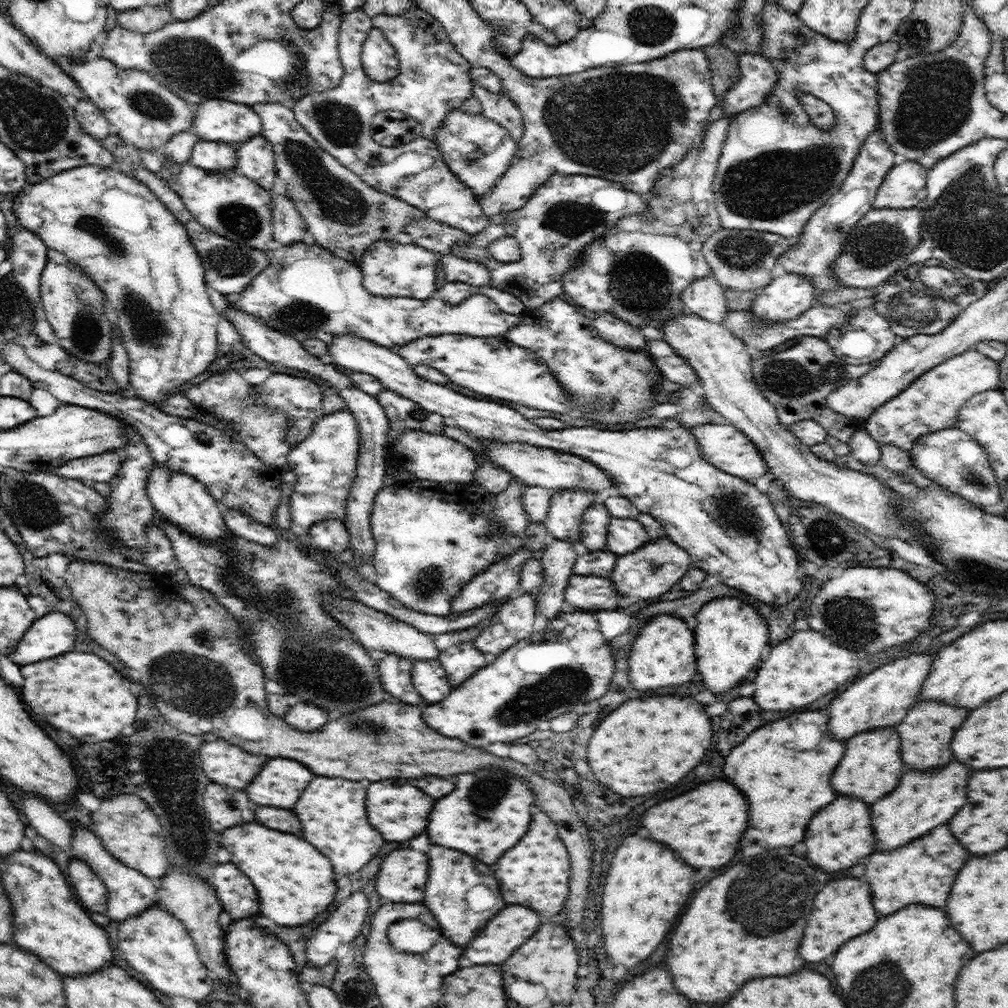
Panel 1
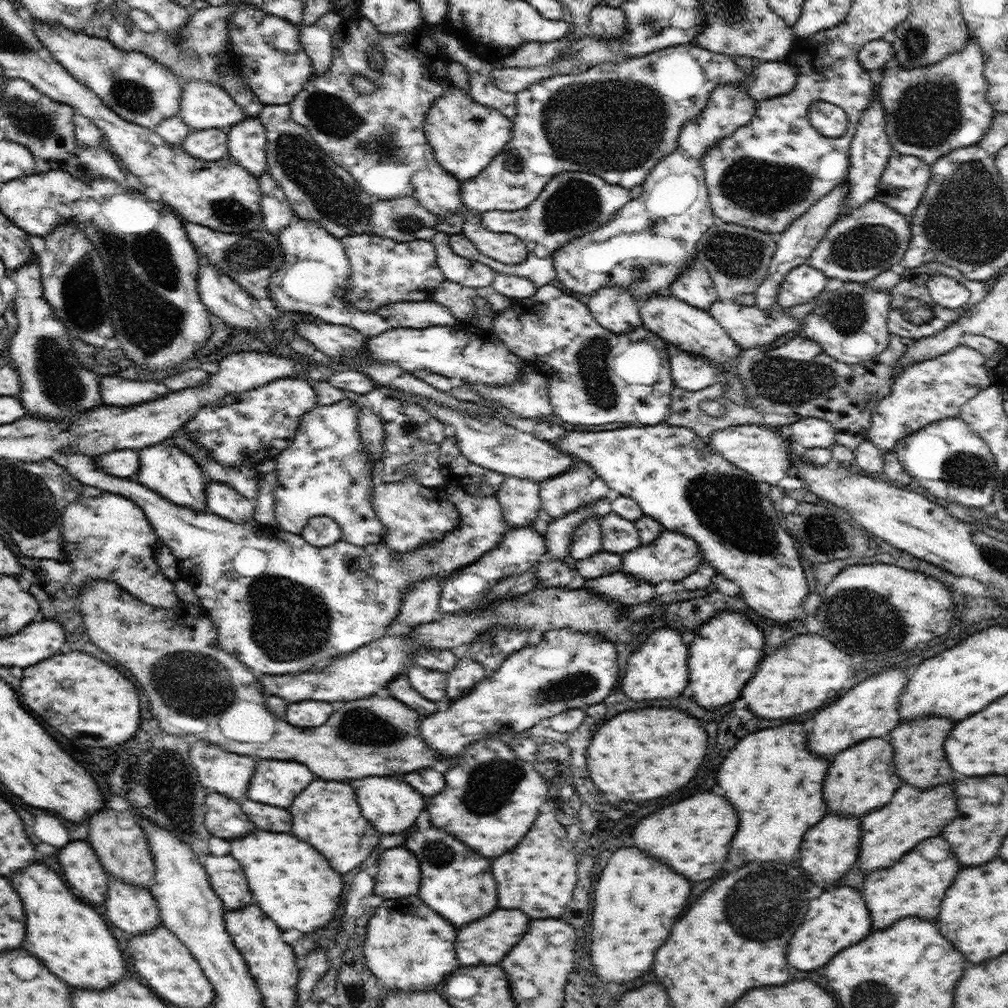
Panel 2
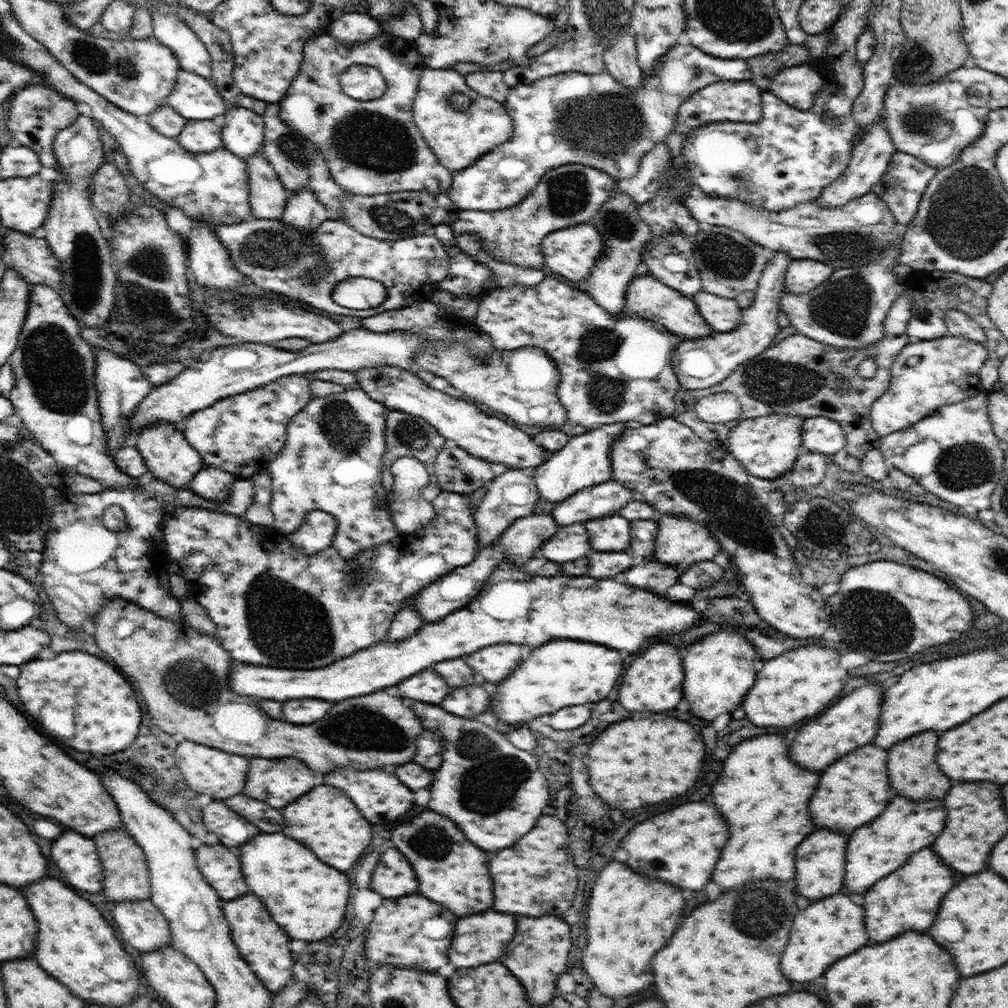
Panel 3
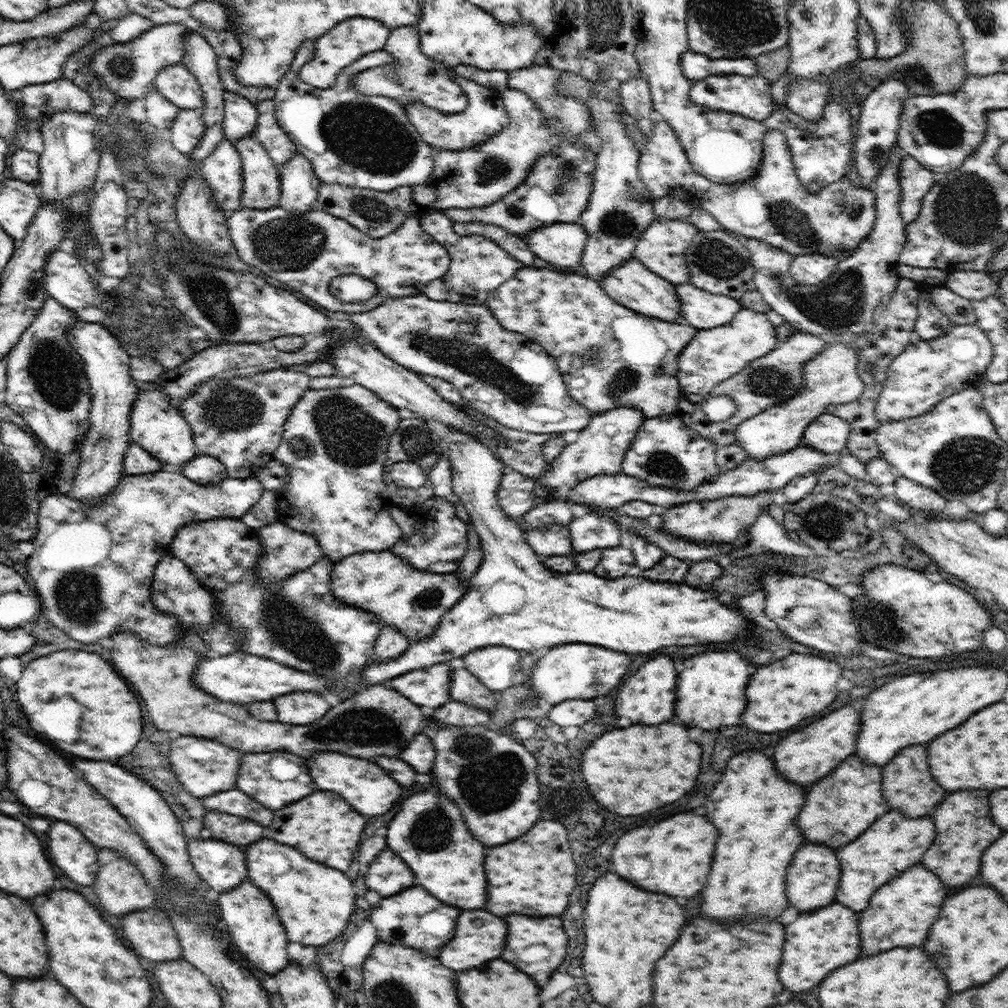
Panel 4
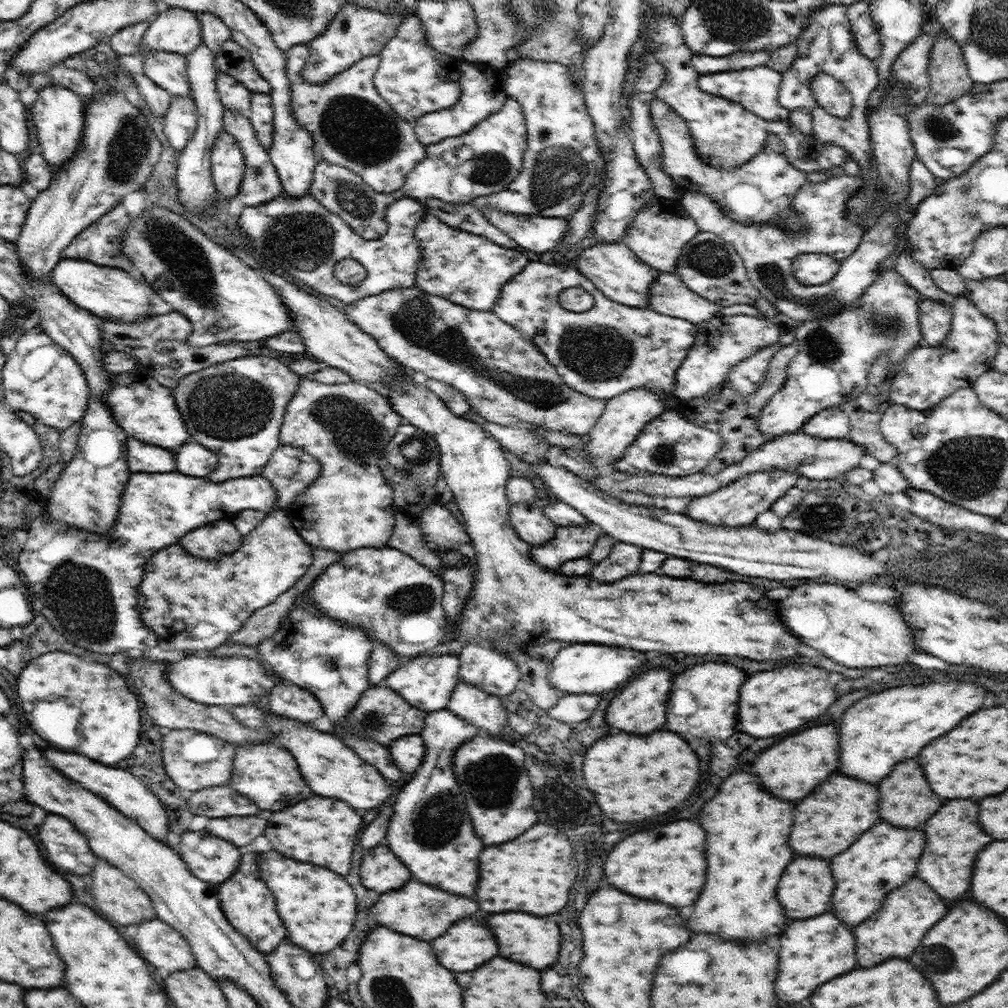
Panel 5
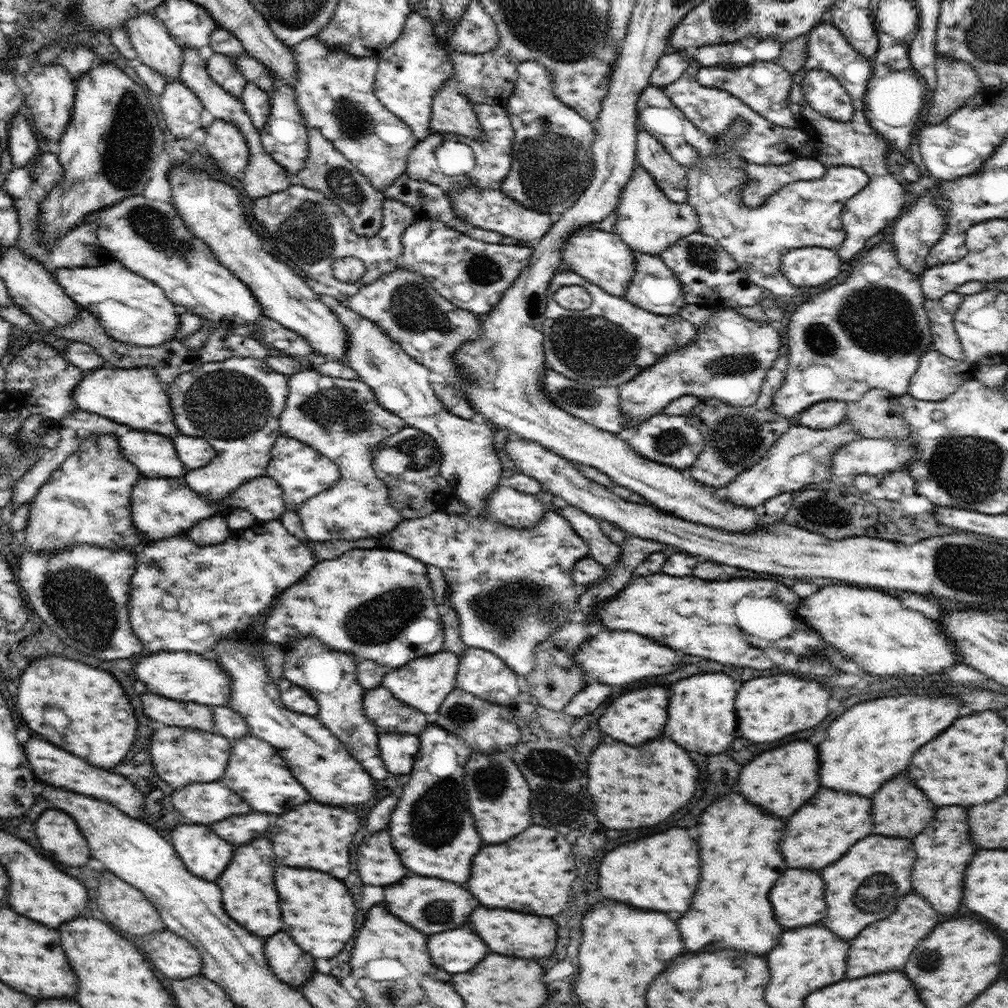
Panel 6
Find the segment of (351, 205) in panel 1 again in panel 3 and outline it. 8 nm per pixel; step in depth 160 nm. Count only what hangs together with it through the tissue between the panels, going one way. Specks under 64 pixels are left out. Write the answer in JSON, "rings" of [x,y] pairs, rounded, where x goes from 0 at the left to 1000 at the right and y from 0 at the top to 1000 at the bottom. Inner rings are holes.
{"rings":[[[268,101],[265,102],[264,109],[260,113],[263,123],[261,139],[262,155],[276,172],[278,181],[280,181],[282,188],[287,192],[290,189],[298,189],[298,188],[306,186],[306,188],[310,188],[310,191],[314,194],[316,201],[320,202],[323,208],[332,212],[332,216],[335,218],[341,218],[340,212],[342,212],[342,208],[338,194],[344,192],[344,190],[341,190],[331,181],[324,164],[324,159],[313,146],[313,143],[308,141],[304,136],[295,133],[294,130],[290,130],[283,121],[280,121],[280,118],[277,116],[278,108],[278,103]]]}

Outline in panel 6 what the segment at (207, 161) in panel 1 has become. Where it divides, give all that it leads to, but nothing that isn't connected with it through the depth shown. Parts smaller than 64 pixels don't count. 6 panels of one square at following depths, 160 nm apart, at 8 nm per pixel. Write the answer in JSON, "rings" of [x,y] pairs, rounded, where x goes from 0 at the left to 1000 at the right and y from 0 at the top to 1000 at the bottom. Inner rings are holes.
{"rings":[[[167,77],[158,104],[167,129],[175,137],[188,137],[192,129],[200,126],[201,103],[183,81]]]}

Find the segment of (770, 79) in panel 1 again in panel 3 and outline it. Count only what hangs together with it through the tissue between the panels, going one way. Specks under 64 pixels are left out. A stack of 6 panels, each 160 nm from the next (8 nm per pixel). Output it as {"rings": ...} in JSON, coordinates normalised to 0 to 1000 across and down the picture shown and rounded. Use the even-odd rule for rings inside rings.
{"rings":[[[805,63],[775,67],[764,82],[763,91],[792,109],[804,109],[809,93],[817,84],[814,70]]]}

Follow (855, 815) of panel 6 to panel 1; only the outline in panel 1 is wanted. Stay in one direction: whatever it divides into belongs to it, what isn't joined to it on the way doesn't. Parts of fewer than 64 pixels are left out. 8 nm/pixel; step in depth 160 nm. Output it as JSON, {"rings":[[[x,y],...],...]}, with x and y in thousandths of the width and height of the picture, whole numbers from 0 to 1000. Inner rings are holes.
{"rings":[[[879,721],[852,726],[839,738],[839,748],[827,766],[825,780],[829,786],[839,786],[849,792],[865,798],[871,792],[877,792],[897,768],[897,755],[894,749],[894,732],[889,721]]]}

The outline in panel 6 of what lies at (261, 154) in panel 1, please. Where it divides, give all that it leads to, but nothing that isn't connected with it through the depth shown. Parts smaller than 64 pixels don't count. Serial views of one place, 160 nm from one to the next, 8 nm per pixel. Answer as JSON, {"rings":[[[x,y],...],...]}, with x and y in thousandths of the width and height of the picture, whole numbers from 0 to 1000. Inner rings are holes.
{"rings":[[[212,53],[208,59],[204,60],[204,64],[206,73],[216,85],[240,99],[245,79],[230,58]]]}

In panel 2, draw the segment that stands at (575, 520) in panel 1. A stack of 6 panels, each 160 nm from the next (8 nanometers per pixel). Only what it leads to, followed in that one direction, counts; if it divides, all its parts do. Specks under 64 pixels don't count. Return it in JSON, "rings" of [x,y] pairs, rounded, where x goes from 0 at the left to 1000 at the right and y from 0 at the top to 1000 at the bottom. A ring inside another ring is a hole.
{"rings":[[[573,454],[565,466],[534,480],[538,504],[548,515],[558,514],[576,502],[600,494],[605,485],[582,458]]]}

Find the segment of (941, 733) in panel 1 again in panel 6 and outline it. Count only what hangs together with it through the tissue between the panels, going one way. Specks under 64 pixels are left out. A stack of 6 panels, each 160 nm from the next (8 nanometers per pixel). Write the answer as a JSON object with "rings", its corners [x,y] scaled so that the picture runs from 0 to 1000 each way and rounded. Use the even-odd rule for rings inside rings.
{"rings":[[[893,768],[893,770],[885,772],[883,776],[879,776],[875,780],[875,788],[871,784],[871,788],[867,788],[865,796],[867,796],[867,802],[865,802],[867,827],[877,827],[877,829],[907,831],[921,819],[923,813],[927,813],[927,808],[929,808],[929,800],[919,792],[919,788],[907,776],[901,774],[899,768]]]}

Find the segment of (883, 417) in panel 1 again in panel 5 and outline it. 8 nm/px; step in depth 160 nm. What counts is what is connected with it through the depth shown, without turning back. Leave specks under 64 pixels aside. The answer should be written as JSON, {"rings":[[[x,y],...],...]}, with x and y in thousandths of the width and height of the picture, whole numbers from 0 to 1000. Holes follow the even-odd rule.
{"rings":[[[959,294],[945,296],[942,326],[936,342],[927,345],[931,353],[917,353],[917,344],[902,347],[884,375],[883,400],[916,407],[932,401],[946,388],[965,384],[965,379],[985,365],[992,335],[986,318]]]}

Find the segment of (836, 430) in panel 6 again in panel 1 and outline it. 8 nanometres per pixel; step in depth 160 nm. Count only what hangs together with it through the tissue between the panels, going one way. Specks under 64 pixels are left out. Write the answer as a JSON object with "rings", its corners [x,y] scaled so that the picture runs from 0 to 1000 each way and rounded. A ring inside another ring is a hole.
{"rings":[[[663,533],[641,539],[630,548],[614,551],[605,574],[617,591],[633,591],[635,595],[651,593],[665,586],[669,579],[681,569],[686,558],[685,551]]]}

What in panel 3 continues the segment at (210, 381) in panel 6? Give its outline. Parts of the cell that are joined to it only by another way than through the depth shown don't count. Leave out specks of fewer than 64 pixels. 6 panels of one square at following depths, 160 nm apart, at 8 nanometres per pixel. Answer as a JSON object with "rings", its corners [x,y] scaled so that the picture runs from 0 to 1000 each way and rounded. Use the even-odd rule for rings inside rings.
{"rings":[[[300,372],[282,373],[252,387],[224,394],[202,407],[192,409],[185,416],[184,436],[197,450],[203,461],[220,464],[235,476],[250,474],[254,469],[266,467],[266,461],[274,455],[285,436],[285,425],[290,415],[310,397],[309,378]]]}

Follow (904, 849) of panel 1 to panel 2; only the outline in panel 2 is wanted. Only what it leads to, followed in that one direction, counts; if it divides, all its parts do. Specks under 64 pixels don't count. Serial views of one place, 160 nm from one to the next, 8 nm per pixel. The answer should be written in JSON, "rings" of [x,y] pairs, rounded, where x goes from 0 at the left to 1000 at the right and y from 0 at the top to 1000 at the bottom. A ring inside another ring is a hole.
{"rings":[[[935,829],[913,835],[893,851],[889,859],[863,865],[857,875],[855,889],[863,903],[865,917],[869,921],[879,921],[899,909],[909,909],[909,907],[915,911],[931,909],[935,891],[938,883],[944,879],[950,865],[952,865],[952,855],[948,853],[942,837]],[[940,851],[944,851],[946,855],[938,855]]]}

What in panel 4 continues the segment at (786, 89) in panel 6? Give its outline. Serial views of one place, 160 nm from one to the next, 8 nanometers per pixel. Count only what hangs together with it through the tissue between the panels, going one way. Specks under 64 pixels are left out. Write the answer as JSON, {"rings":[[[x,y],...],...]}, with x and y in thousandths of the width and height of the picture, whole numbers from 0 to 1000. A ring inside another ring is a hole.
{"rings":[[[750,72],[748,75],[736,73],[704,74],[696,79],[688,80],[684,91],[685,99],[692,105],[701,105],[708,109],[717,109],[727,113],[735,113],[751,120],[760,119],[767,106],[765,84],[759,75]]]}

